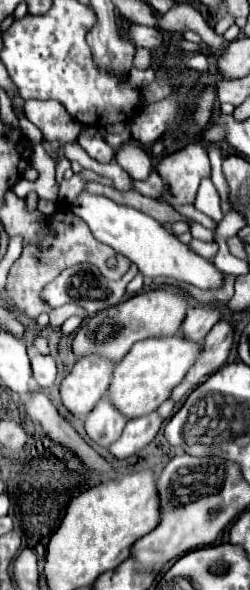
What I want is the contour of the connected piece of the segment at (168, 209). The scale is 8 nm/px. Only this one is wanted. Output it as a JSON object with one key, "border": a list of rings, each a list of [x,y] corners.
{"border":[[[89,183],[85,189],[87,191],[93,191],[93,193],[99,193],[99,195],[107,195],[107,197],[111,197],[117,203],[127,203],[127,205],[131,205],[131,207],[147,213],[147,215],[151,215],[157,221],[163,221],[163,223],[169,223],[169,221],[185,221],[187,223],[187,219],[181,217],[171,205],[161,203],[161,201],[155,201],[155,199],[149,199],[149,197],[137,193],[137,191],[123,191],[121,193],[117,189],[105,187],[101,183]]]}

